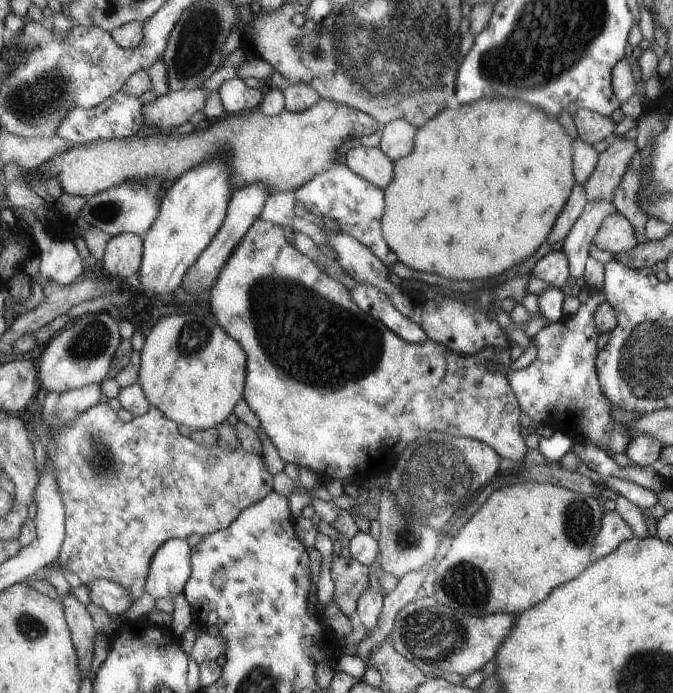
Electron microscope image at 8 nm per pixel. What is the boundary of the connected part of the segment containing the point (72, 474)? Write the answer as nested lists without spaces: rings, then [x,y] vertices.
[[[99,403],[86,410],[86,413],[83,413],[72,425],[61,427],[58,431],[52,431],[43,424],[43,411],[39,409],[32,426],[46,451],[47,458],[51,459],[55,465],[56,480],[65,507],[65,538],[56,561],[57,564],[64,570],[74,572],[84,585],[98,579],[118,582],[120,586],[127,587],[135,595],[135,600],[145,592],[151,562],[155,554],[168,541],[174,538],[188,539],[192,534],[204,537],[228,529],[228,526],[231,526],[245,509],[256,505],[256,502],[263,501],[270,492],[275,490],[274,475],[268,470],[267,463],[260,455],[249,454],[243,449],[224,450],[223,447],[217,445],[205,446],[202,443],[196,443],[191,437],[182,436],[178,430],[179,424],[166,418],[156,406],[151,406],[151,410],[148,410],[147,414],[134,417],[131,422],[123,422],[118,418],[118,412],[112,410],[108,404]]]

